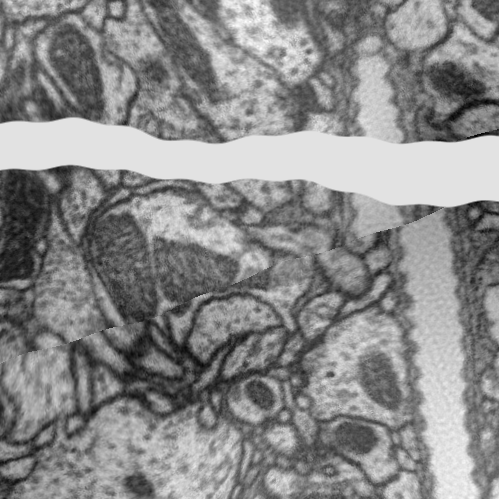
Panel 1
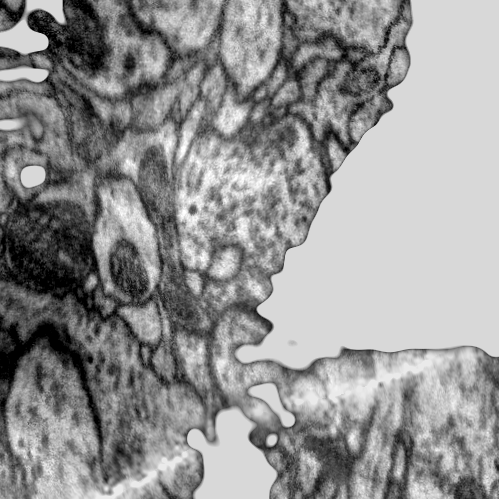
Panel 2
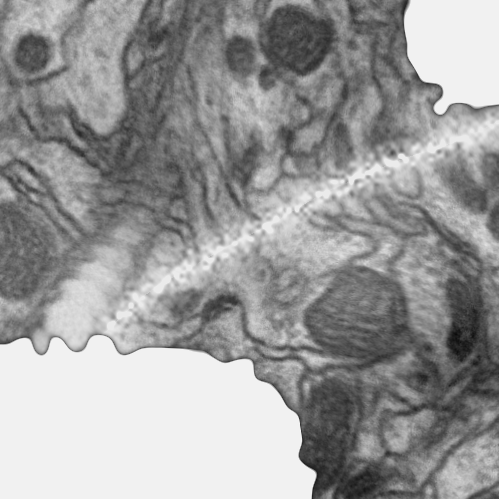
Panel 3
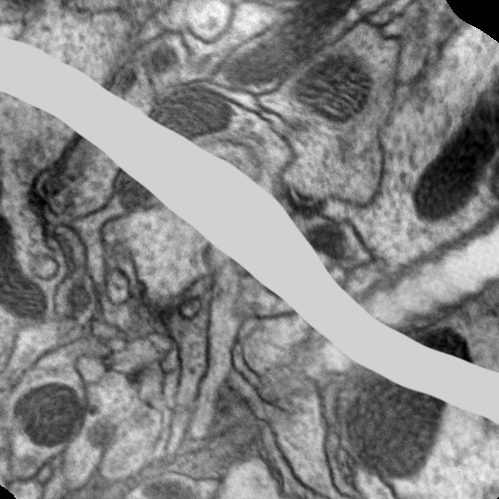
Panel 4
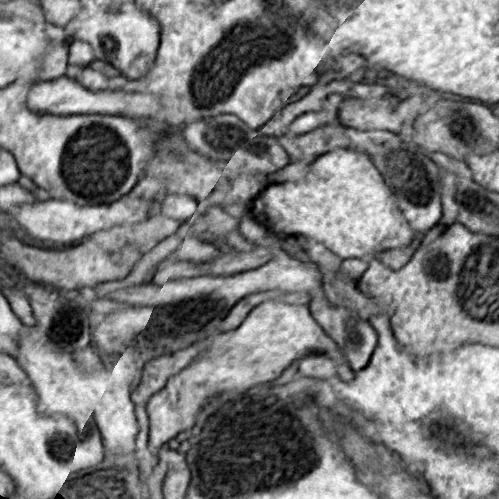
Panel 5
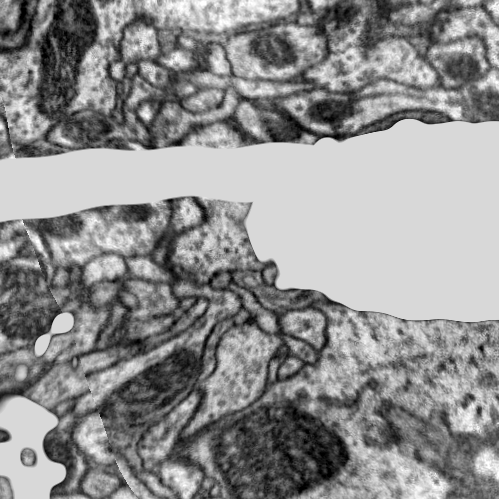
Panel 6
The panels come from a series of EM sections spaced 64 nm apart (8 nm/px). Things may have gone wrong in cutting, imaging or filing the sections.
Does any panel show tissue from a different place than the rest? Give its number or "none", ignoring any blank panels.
2

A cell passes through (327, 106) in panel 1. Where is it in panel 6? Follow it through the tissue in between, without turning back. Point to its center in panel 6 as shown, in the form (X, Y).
(291, 366)

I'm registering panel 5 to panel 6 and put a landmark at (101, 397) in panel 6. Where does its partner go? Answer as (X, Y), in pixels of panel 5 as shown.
(119, 330)

